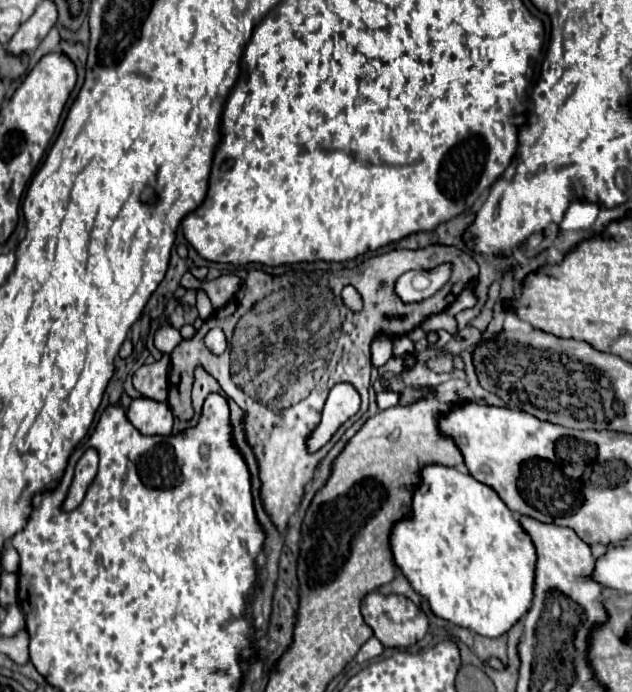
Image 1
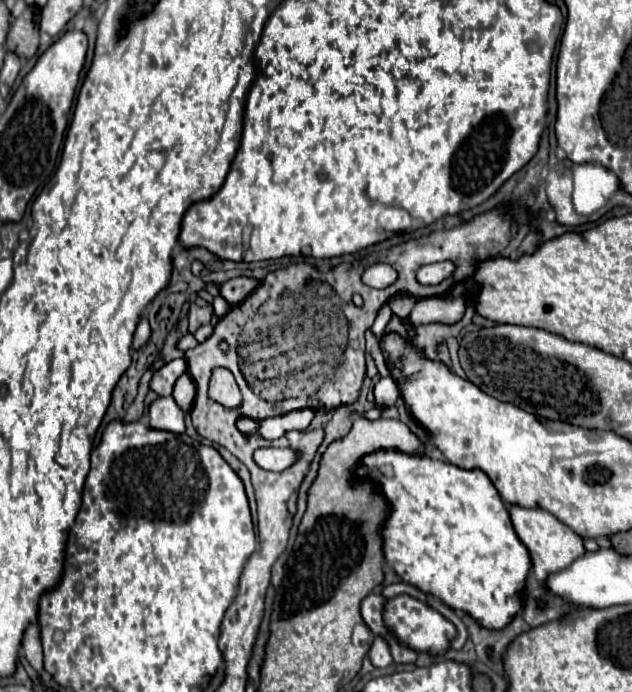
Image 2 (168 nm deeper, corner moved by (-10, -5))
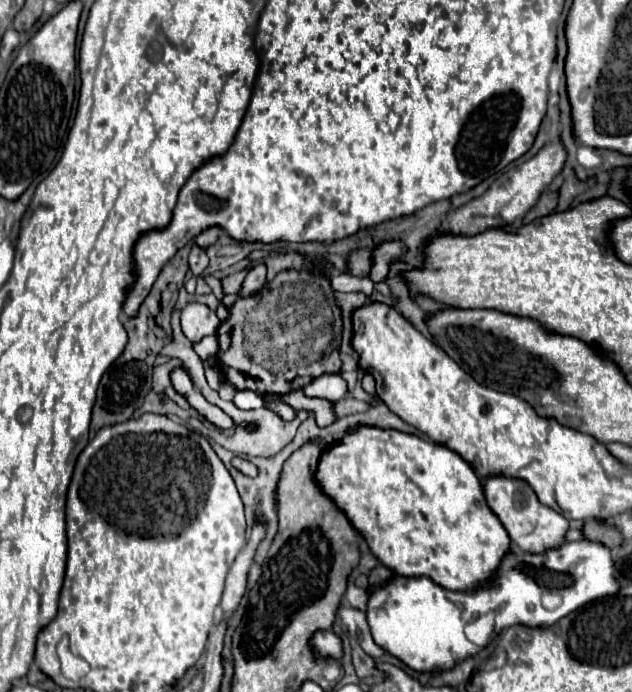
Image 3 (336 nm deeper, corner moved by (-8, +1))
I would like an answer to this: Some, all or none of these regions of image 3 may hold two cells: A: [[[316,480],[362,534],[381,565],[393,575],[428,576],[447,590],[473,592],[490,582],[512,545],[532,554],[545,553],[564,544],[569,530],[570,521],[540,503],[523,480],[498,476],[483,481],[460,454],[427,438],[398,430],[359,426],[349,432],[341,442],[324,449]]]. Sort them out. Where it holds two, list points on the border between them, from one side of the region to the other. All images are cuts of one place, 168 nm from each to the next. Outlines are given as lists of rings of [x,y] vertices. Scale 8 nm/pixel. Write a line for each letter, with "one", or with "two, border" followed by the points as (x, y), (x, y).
A: two, border (483, 481), (483, 493), (487, 505), (502, 524), (512, 544)

